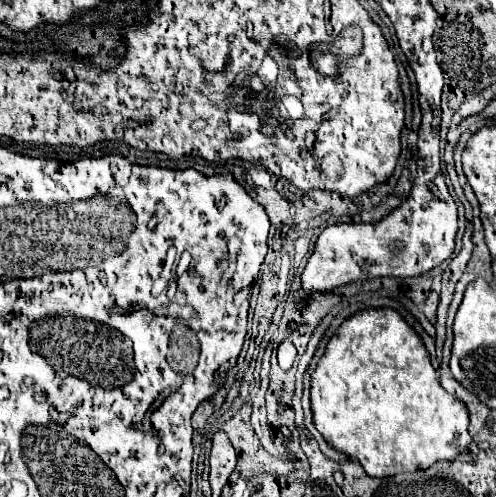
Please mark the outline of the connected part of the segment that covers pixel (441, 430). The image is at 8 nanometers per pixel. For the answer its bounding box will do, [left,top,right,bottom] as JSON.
[311,308,471,478]

